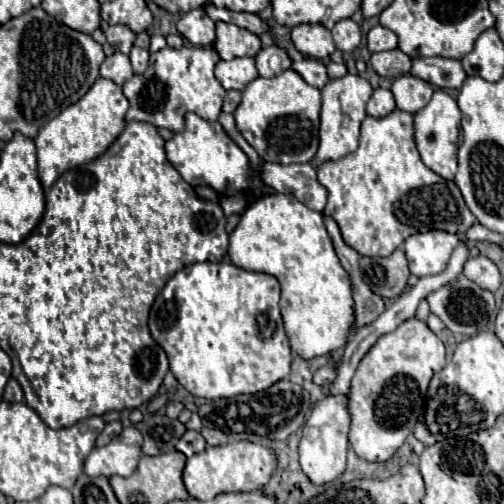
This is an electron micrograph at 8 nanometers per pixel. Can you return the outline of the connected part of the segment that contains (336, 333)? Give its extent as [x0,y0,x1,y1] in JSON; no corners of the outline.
[229,194,355,360]

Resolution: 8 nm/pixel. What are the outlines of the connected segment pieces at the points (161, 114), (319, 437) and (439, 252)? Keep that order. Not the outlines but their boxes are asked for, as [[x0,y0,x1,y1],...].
[[123,46,227,132],[299,394,351,484],[405,232,459,276]]

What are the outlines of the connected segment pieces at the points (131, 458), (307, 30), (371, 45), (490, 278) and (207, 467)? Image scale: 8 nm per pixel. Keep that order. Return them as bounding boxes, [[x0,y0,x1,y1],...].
[[85,426,143,476],[291,24,335,60],[367,26,399,52],[463,256,501,292],[183,442,275,500]]

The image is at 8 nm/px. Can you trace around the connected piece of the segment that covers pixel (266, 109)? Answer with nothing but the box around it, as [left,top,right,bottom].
[235,70,321,164]

